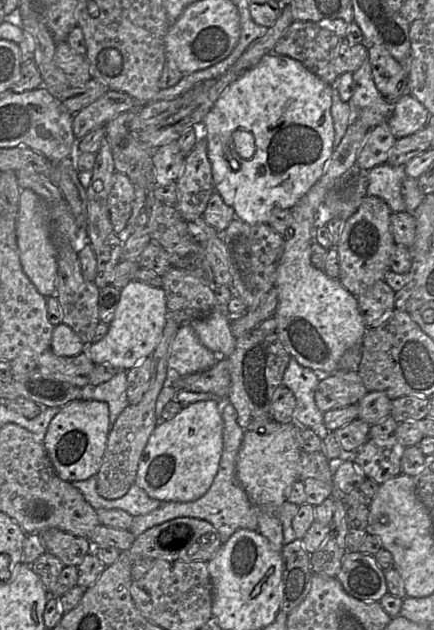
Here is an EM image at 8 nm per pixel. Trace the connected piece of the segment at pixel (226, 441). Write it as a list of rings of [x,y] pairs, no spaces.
[[[223,401],[223,448],[219,462],[218,472],[207,492],[199,499],[191,502],[162,502],[161,506],[147,514],[133,516],[129,531],[136,538],[147,529],[166,521],[180,518],[193,517],[208,521],[219,533],[222,544],[226,543],[231,535],[238,529],[257,530],[259,508],[250,503],[246,492],[236,477],[236,457],[242,442],[245,430],[237,423],[237,413],[234,406]]]

